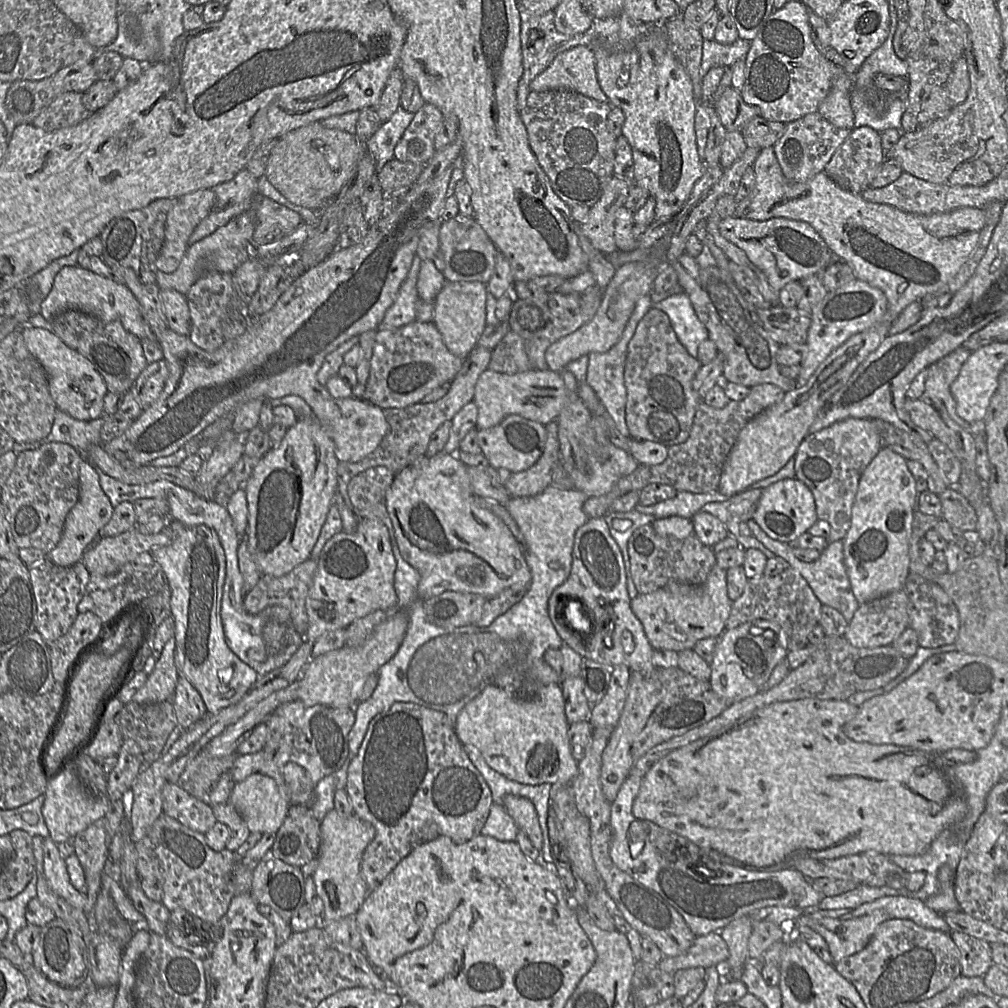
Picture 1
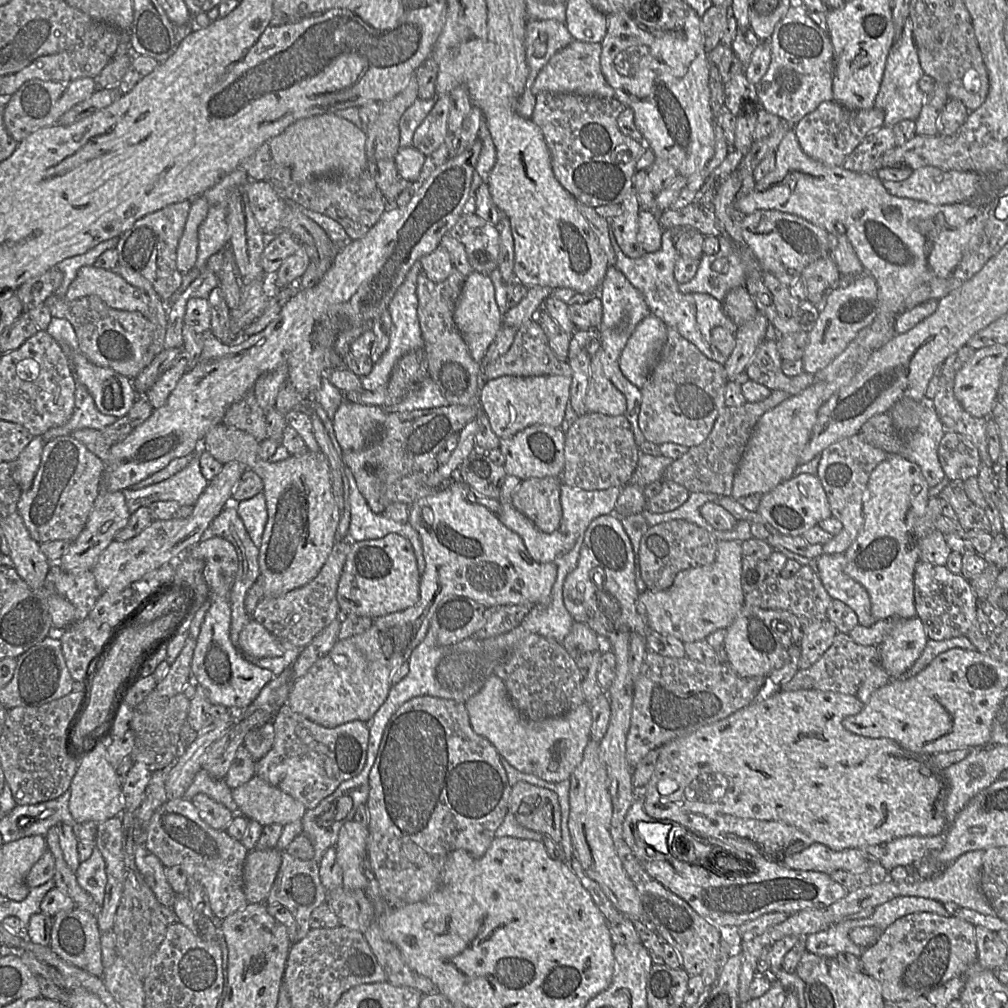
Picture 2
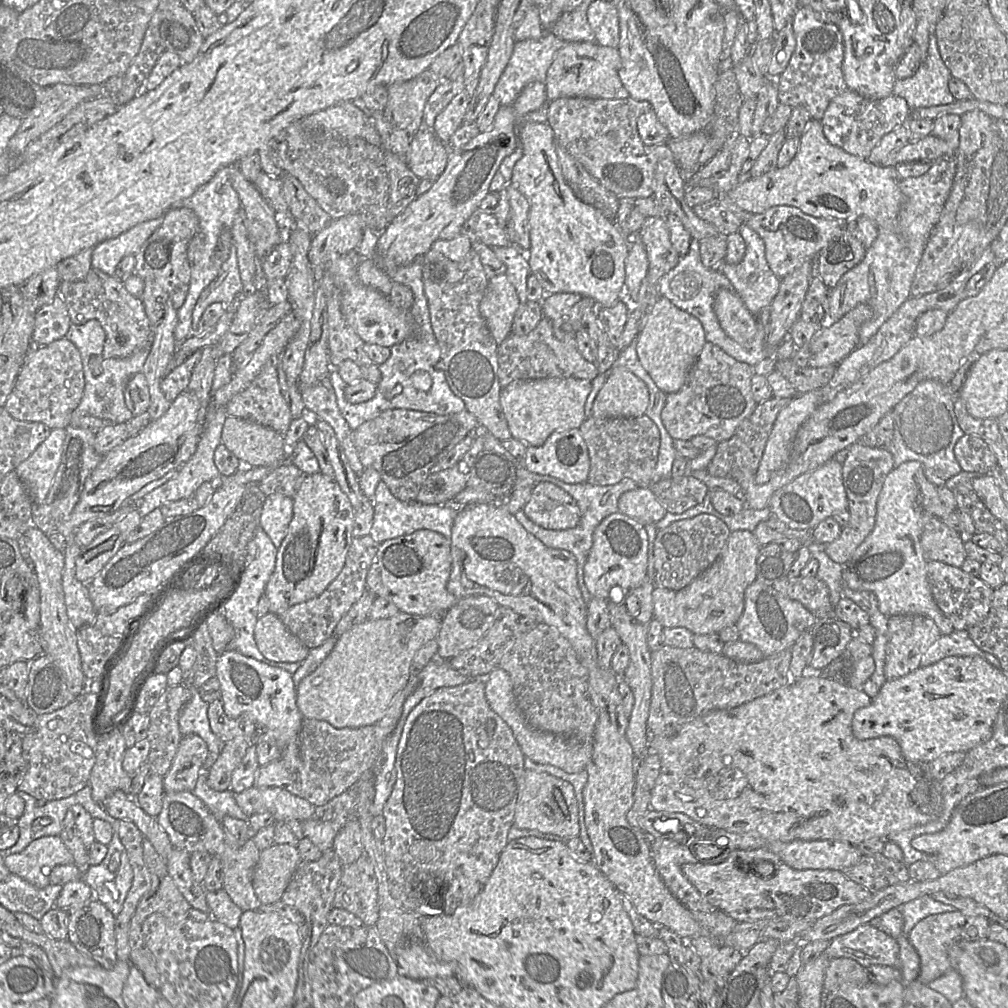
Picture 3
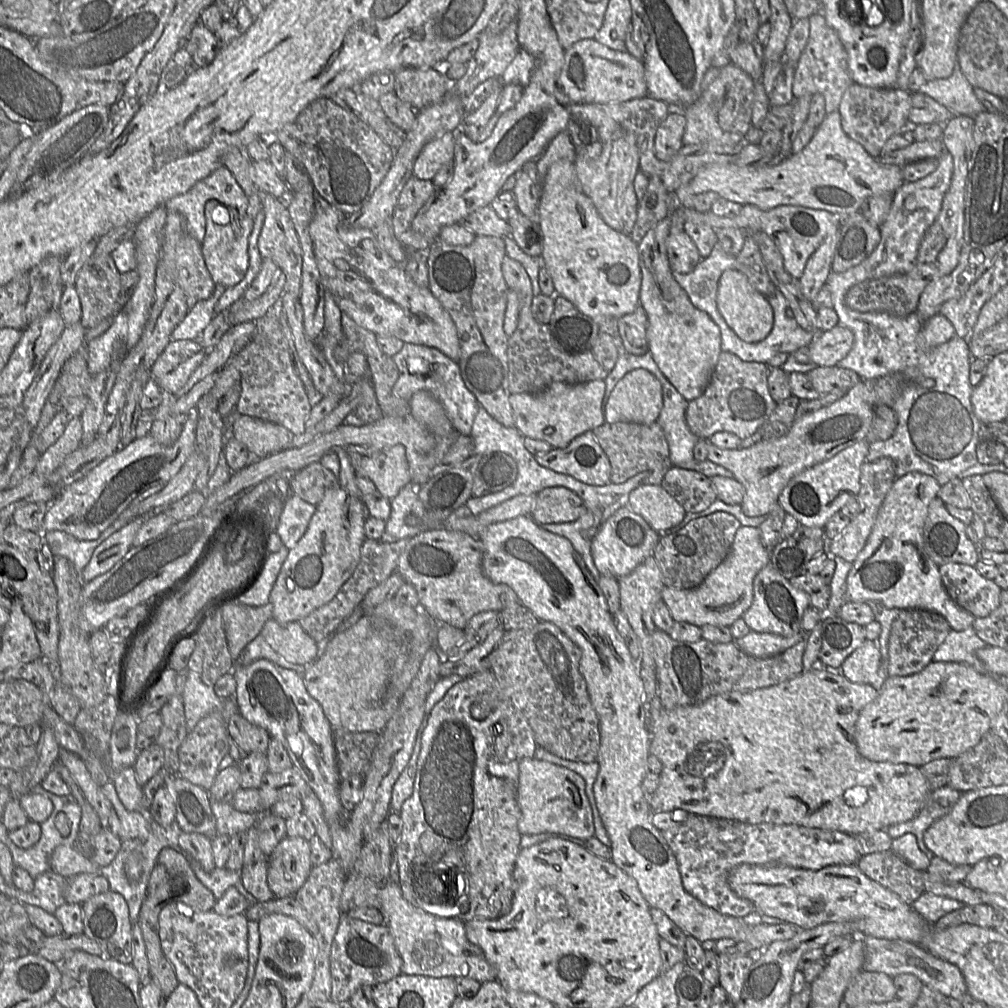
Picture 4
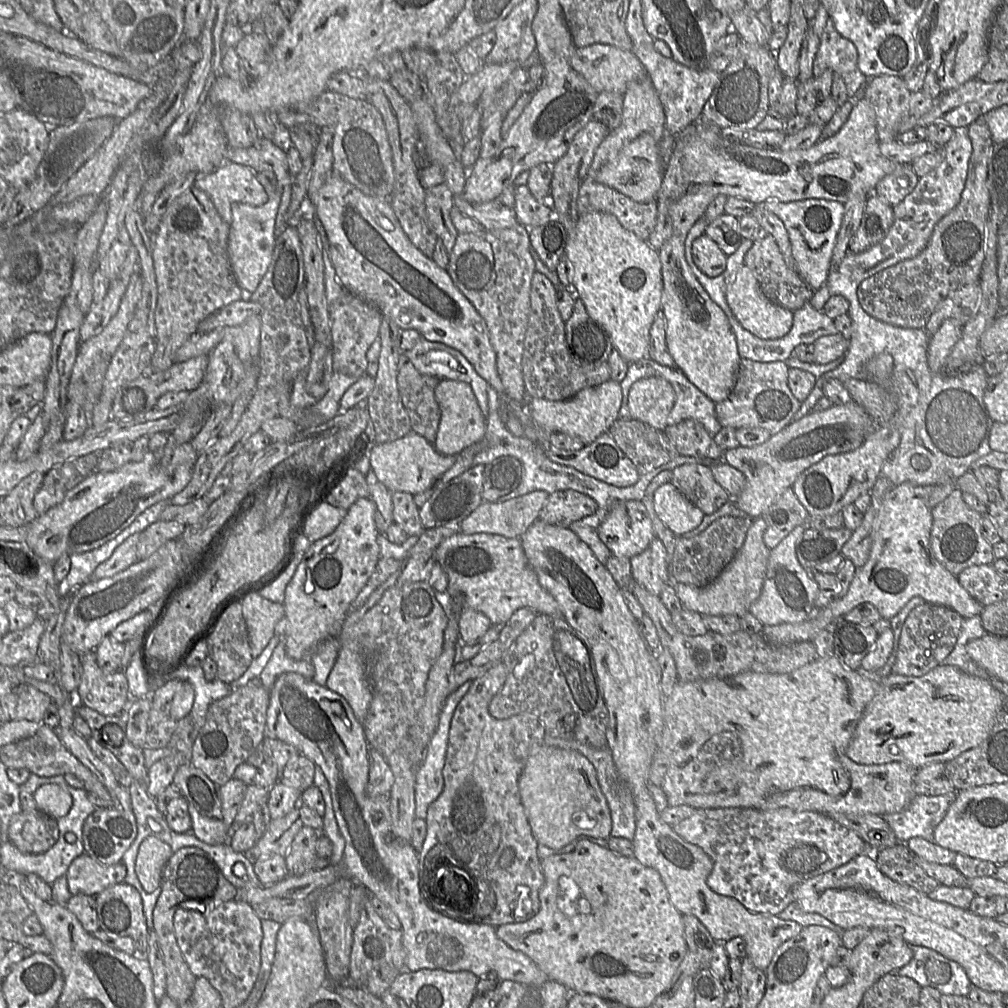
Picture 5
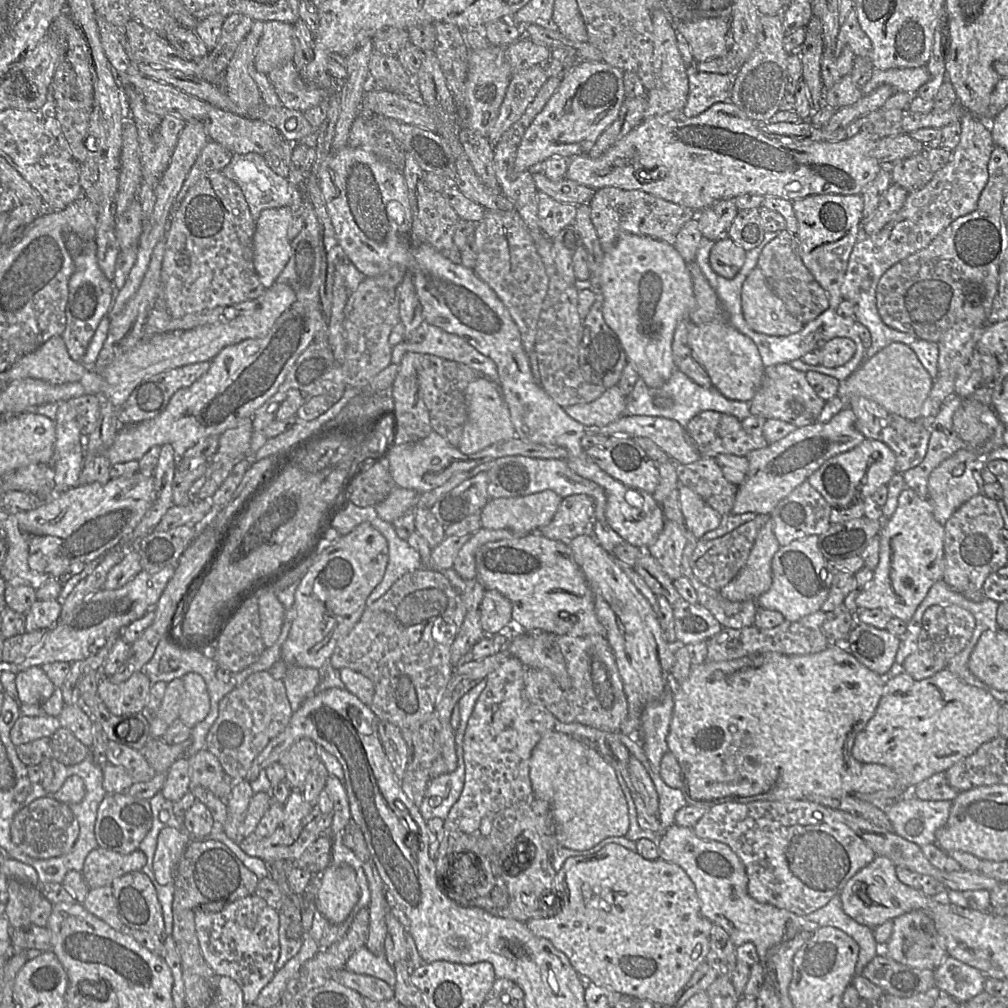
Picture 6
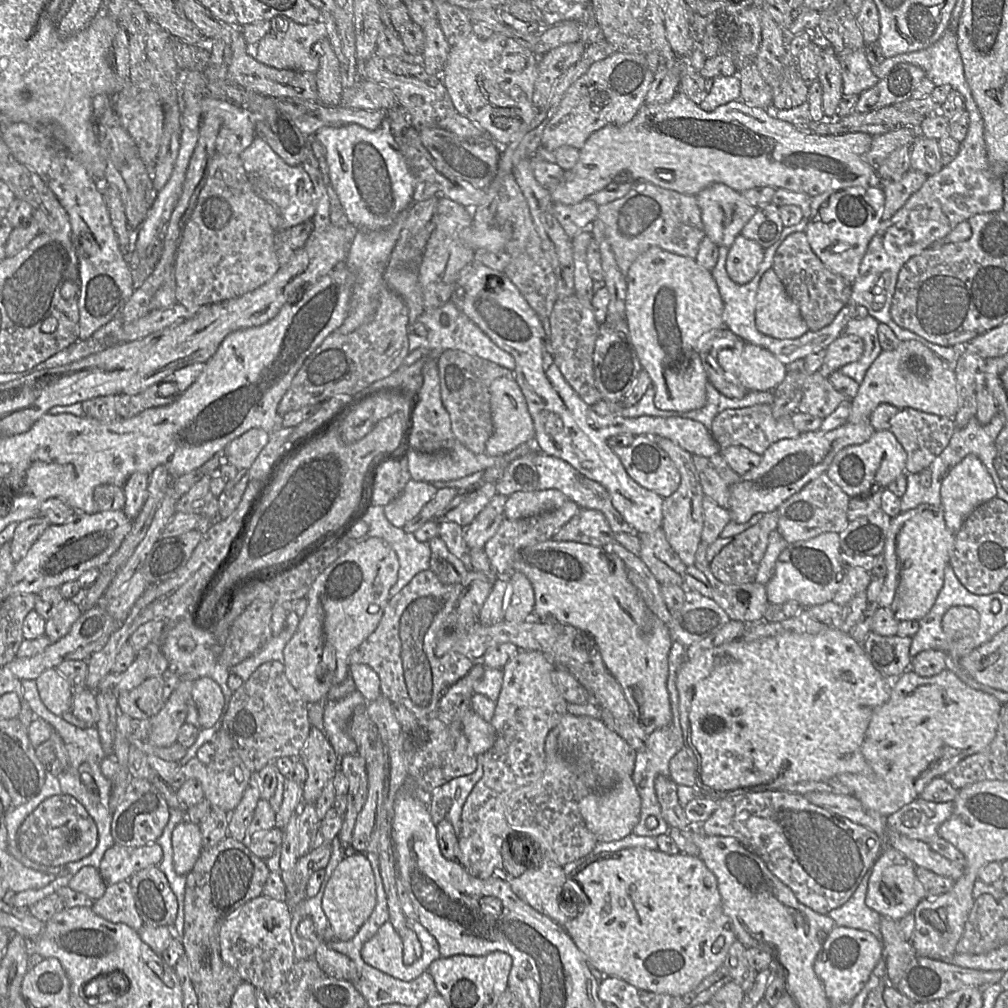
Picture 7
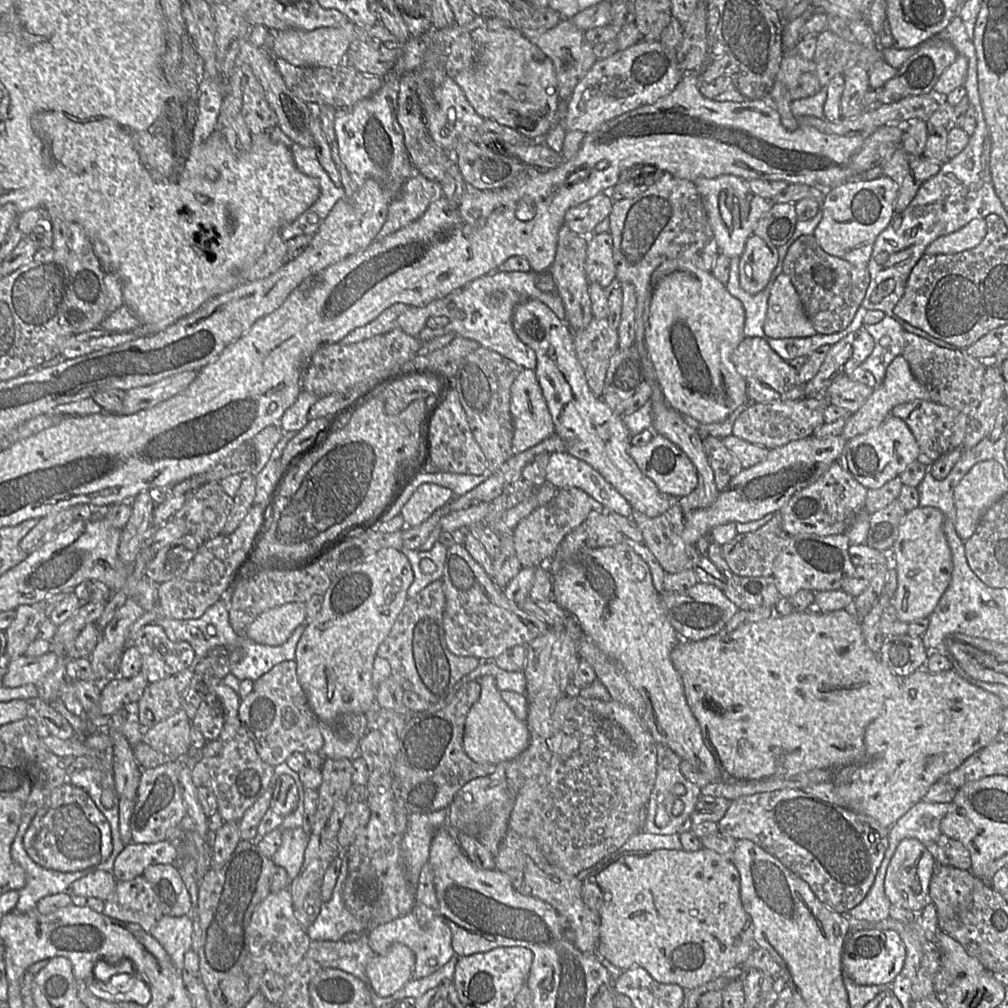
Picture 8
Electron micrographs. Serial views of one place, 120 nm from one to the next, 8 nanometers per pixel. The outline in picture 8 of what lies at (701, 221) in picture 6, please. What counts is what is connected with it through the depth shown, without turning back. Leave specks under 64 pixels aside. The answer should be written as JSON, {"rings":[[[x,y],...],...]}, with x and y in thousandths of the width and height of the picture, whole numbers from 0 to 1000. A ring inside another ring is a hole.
{"rings":[[[728,174],[693,177],[689,183],[699,204],[714,251],[723,256],[734,255],[752,219],[766,206],[768,200],[748,192],[742,180]]]}

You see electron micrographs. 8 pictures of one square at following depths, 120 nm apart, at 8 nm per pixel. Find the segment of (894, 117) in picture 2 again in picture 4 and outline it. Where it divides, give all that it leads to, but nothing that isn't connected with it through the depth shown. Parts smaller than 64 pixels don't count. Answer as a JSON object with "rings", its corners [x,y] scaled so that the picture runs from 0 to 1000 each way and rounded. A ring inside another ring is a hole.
{"rings":[[[950,64],[939,77],[920,79],[911,91],[923,95],[941,108],[945,114],[966,116],[978,109],[977,105],[969,98],[965,85]]]}

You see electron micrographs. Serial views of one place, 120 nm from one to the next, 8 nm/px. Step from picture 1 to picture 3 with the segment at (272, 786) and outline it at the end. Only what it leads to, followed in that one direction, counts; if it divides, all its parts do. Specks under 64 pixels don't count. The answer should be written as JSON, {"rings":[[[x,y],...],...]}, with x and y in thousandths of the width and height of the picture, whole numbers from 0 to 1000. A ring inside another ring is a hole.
{"rings":[[[251,780],[241,786],[233,787],[233,795],[245,809],[268,807],[273,815],[310,812],[313,800],[293,790],[280,782],[256,782]]]}

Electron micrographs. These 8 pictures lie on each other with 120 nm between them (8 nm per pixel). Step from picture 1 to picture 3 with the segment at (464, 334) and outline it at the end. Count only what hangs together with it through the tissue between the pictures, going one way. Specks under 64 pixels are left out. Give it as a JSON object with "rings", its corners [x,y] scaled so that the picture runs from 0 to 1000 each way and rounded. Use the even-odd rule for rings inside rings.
{"rings":[[[502,273],[485,277],[475,309],[494,342],[507,330],[509,315],[515,304],[512,287]]]}

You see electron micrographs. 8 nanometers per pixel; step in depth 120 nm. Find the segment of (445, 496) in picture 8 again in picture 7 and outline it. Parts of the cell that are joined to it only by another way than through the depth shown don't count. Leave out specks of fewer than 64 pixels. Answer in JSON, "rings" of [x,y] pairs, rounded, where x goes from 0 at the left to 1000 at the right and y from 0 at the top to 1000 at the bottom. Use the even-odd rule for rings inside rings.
{"rings":[[[407,476],[400,487],[380,503],[383,514],[391,522],[400,524],[416,510],[434,487],[428,479]]]}

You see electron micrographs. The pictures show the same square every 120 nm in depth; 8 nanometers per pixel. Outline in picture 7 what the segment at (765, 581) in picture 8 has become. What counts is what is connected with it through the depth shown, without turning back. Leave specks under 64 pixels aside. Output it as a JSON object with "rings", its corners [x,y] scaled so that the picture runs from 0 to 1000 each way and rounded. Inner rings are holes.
{"rings":[[[695,537],[688,561],[699,569],[705,583],[706,594],[723,610],[725,615],[746,618],[757,615],[763,601],[760,579],[742,577],[737,579],[719,579],[712,575],[704,565],[700,553],[703,540]]]}

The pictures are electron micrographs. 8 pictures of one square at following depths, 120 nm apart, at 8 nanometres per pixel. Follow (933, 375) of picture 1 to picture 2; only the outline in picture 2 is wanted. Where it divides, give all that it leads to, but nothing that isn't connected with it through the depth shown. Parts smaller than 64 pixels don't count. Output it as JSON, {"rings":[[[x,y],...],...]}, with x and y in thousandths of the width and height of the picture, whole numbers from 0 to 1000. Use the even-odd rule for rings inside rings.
{"rings":[[[961,343],[953,344],[949,349],[942,352],[934,362],[931,367],[931,385],[930,390],[925,395],[924,400],[929,407],[934,419],[940,429],[952,430],[966,440],[970,445],[973,458],[980,463],[984,463],[985,459],[980,450],[979,436],[978,436],[978,420],[979,415],[968,415],[962,412],[955,406],[951,398],[946,392],[945,383],[948,371],[954,363],[965,353],[967,347]]]}

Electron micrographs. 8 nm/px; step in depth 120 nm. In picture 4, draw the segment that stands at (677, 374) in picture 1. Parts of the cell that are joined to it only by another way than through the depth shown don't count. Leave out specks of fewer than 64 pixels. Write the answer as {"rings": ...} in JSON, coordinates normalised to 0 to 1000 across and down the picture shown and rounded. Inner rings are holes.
{"rings":[[[716,348],[697,391],[684,398],[680,415],[685,428],[693,436],[712,429],[724,429],[740,436],[751,429],[771,403],[762,385],[764,364],[760,360],[740,359]]]}

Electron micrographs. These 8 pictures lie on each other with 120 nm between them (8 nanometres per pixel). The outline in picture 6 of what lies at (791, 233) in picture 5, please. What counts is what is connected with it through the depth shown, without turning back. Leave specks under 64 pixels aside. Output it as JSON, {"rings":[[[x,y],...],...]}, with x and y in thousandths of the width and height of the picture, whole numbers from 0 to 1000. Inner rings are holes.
{"rings":[[[812,192],[786,199],[786,202],[792,222],[790,235],[796,259],[819,289],[822,295],[822,306],[829,308],[837,298],[833,287],[844,250],[856,234],[856,195],[854,192]]]}

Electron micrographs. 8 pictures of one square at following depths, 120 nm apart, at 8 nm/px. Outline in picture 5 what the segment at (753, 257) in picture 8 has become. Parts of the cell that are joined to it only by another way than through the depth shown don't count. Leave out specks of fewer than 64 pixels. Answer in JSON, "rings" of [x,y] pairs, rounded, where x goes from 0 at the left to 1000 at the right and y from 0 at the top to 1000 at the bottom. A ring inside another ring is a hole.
{"rings":[[[697,233],[688,238],[686,251],[688,261],[700,274],[708,276],[718,270],[721,253],[703,235]]]}

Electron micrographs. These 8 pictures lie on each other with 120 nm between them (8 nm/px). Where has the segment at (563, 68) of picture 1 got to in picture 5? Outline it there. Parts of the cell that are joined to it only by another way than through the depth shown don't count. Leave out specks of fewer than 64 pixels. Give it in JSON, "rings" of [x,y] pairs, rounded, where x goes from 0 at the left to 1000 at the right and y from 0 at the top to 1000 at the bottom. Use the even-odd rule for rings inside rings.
{"rings":[[[598,43],[571,47],[565,58],[565,65],[594,91],[619,93],[626,81],[642,73],[638,63],[627,51]]]}

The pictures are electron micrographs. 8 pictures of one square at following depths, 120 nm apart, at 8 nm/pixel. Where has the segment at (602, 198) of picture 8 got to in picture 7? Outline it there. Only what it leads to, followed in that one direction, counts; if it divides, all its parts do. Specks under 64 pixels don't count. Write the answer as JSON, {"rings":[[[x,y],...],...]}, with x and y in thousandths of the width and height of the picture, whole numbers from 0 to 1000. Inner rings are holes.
{"rings":[[[583,197],[566,203],[549,201],[551,214],[565,236],[580,229],[592,217],[593,206],[594,203]]]}

